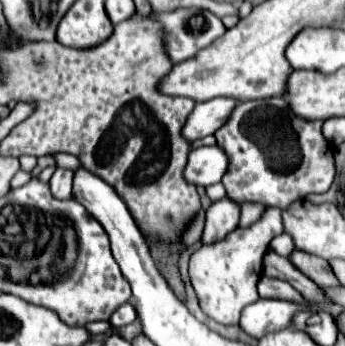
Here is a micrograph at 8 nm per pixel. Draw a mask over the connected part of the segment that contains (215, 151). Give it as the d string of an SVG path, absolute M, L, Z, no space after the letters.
M217 145L191 149L185 165L185 181L195 187L215 185L221 181L227 165L229 161L225 157L225 151Z

